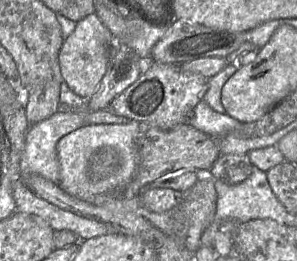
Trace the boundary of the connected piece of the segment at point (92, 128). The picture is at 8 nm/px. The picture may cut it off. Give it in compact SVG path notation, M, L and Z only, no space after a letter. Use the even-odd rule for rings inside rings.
M131 120L121 124L87 124L63 136L57 143L57 157L59 161L59 186L71 196L91 202L94 205L108 209L125 209L127 212L136 212L149 220L155 227L168 236L172 236L172 211L155 213L145 208L140 202L140 195L127 195L126 190L131 183L138 166L139 153L137 138L140 132L140 123ZM101 147L114 148L119 154L117 170L106 179L91 181L89 179L89 159L92 153Z

